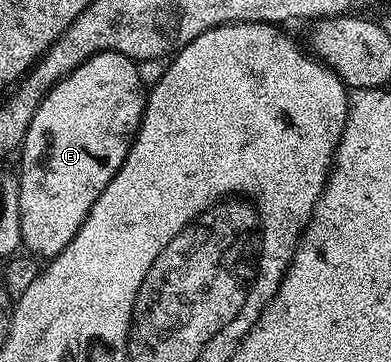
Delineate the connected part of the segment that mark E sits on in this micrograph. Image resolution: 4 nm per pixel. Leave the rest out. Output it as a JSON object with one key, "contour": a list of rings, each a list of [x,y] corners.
{"contour":[[[95,53],[89,61],[84,61],[74,72],[63,77],[40,100],[18,153],[20,226],[25,250],[37,253],[43,259],[59,255],[82,227],[98,195],[106,191],[110,179],[114,179],[122,167],[128,149],[136,139],[136,132],[140,130],[140,120],[144,117],[146,86],[138,79],[136,66],[137,62],[131,57],[123,57],[120,53]]]}

